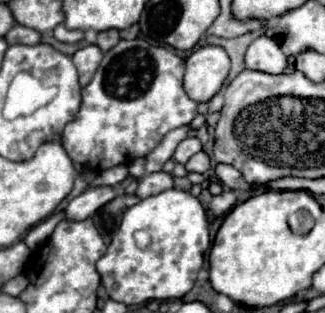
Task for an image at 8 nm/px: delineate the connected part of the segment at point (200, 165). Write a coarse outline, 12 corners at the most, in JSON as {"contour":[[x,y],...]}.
{"contour":[[205,152],[195,154],[185,164],[187,172],[207,172],[211,160]]}

